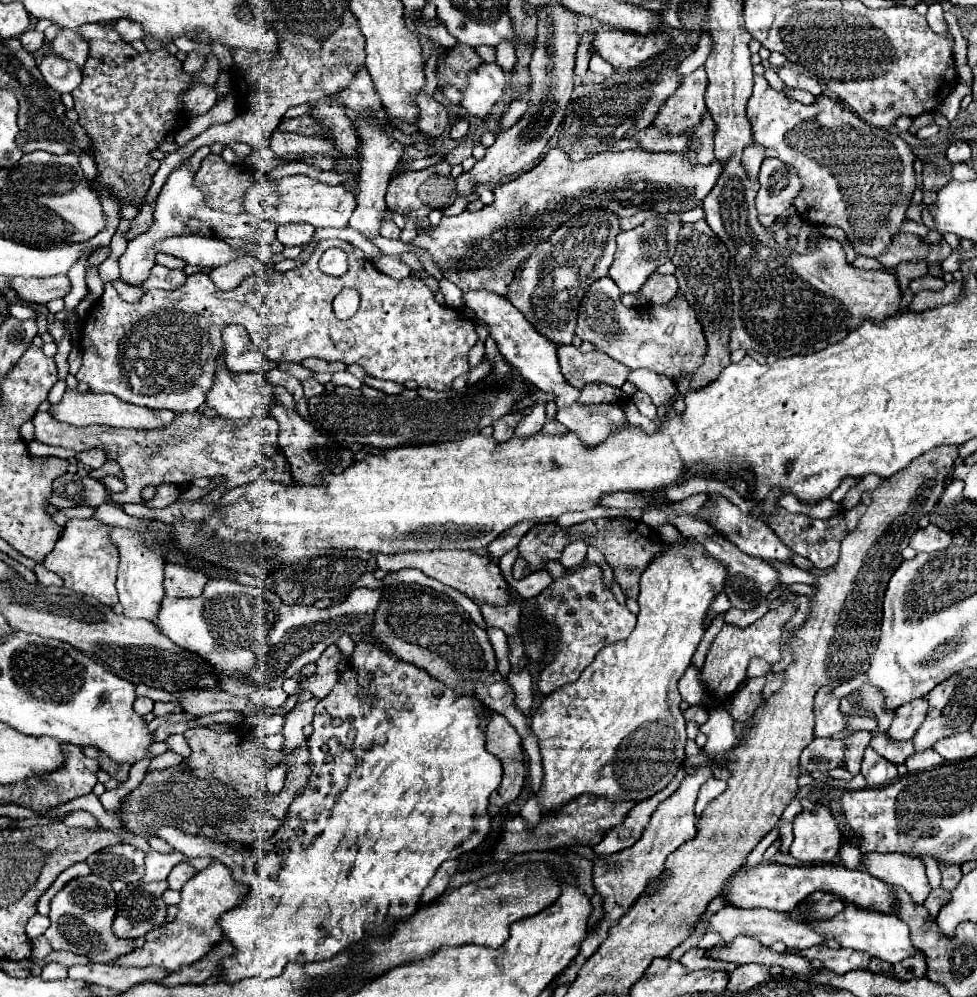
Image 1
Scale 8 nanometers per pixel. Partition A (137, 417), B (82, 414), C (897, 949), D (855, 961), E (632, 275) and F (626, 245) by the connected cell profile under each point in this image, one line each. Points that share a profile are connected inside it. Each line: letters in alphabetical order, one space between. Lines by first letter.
A B
C
D
E F

